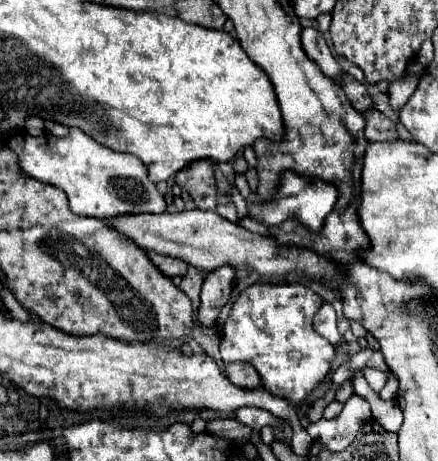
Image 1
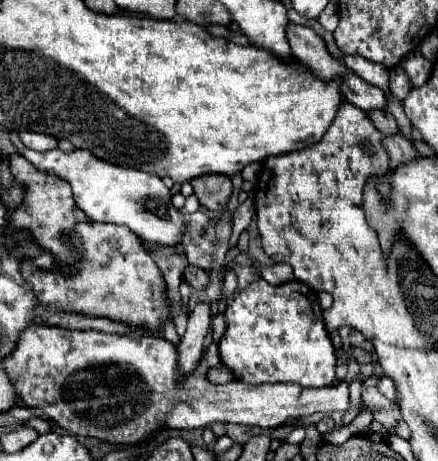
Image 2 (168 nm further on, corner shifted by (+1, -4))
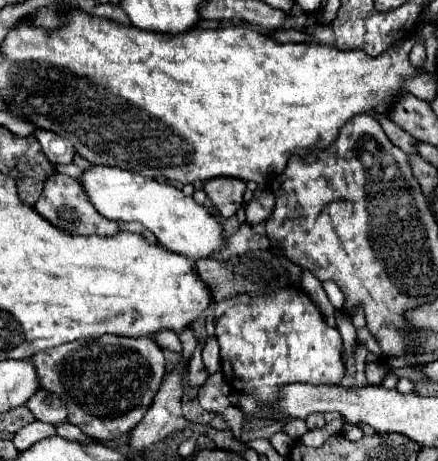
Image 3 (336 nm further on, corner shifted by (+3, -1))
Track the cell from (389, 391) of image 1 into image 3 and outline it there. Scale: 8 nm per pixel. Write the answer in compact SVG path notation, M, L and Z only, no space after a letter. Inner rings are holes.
M292 419L292 421L284 427L284 433L288 433L292 439L302 437L306 431L308 431L308 427L306 427L306 423L300 421L300 419Z

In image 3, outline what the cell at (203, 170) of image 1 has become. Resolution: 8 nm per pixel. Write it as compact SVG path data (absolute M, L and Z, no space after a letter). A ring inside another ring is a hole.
M216 177L204 181L204 193L214 203L224 219L232 217L242 207L242 197L246 191L246 183L242 179L232 177Z

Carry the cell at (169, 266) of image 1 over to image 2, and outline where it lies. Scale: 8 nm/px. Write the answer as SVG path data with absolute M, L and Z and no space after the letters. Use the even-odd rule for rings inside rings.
M186 266L186 270L184 270L184 280L186 280L192 288L196 288L196 290L204 290L204 288L208 286L208 282L210 282L208 270L198 268L198 266Z

